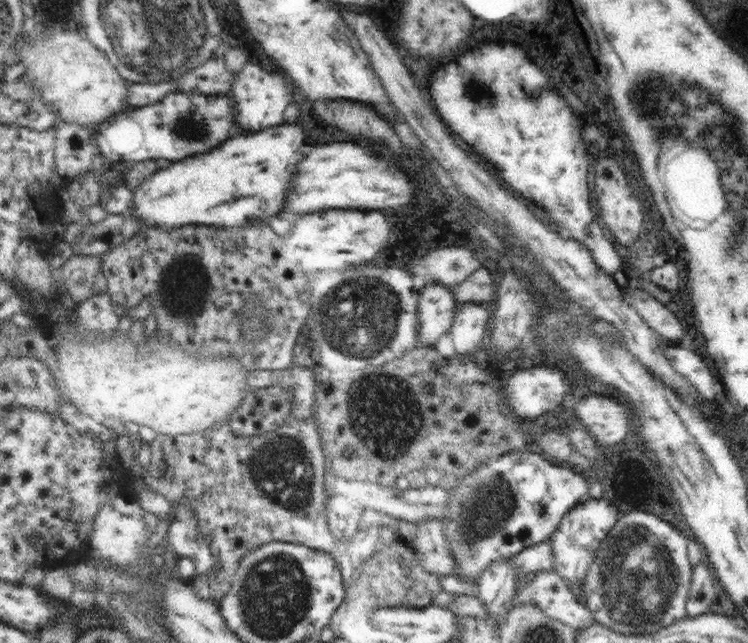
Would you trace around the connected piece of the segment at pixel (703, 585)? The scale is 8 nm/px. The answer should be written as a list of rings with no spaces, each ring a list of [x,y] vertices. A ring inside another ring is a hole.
[[[696,558],[692,559],[691,566],[693,571],[686,598],[685,617],[696,618],[718,608],[718,602],[722,600],[722,591],[713,569],[710,570],[708,566],[696,562]],[[716,592],[720,594],[720,598],[716,596]]]

